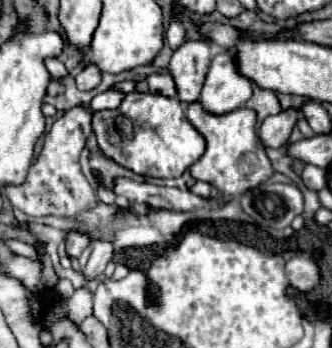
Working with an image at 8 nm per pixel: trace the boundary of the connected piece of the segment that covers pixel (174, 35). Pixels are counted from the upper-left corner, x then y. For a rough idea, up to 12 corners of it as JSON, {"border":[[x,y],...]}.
{"border":[[173,21],[165,33],[171,49],[183,43],[185,27]]}

